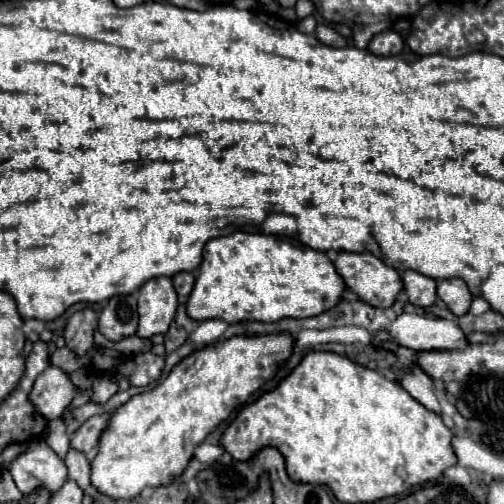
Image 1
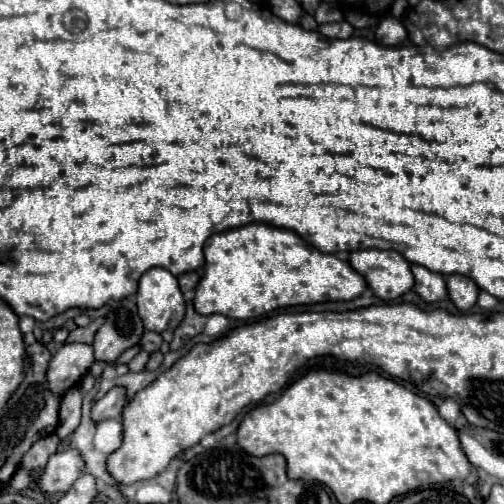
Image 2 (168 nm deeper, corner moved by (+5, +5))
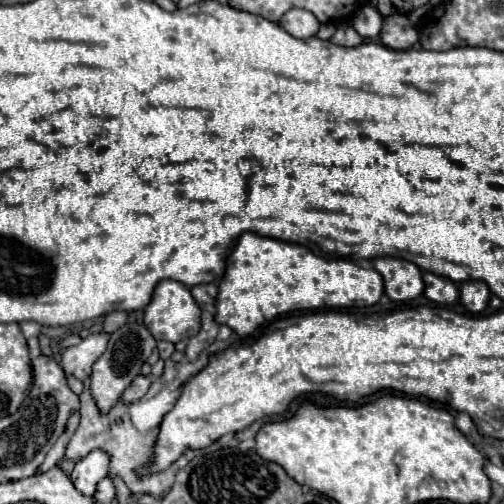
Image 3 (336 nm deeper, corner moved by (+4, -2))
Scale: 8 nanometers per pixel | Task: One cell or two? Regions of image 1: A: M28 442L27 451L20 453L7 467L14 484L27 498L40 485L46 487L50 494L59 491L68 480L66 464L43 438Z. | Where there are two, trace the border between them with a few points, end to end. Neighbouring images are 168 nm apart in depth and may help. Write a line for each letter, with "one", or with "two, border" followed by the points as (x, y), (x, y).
A: one

